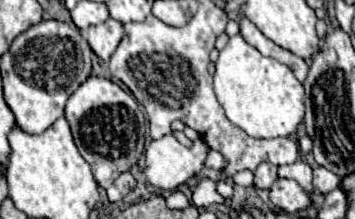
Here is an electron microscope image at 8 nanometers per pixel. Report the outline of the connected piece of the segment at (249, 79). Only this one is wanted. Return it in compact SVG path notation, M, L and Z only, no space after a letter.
M240 34L232 36L220 50L214 72L214 90L228 120L252 138L290 136L304 118L304 88L294 72L272 58L264 58Z

